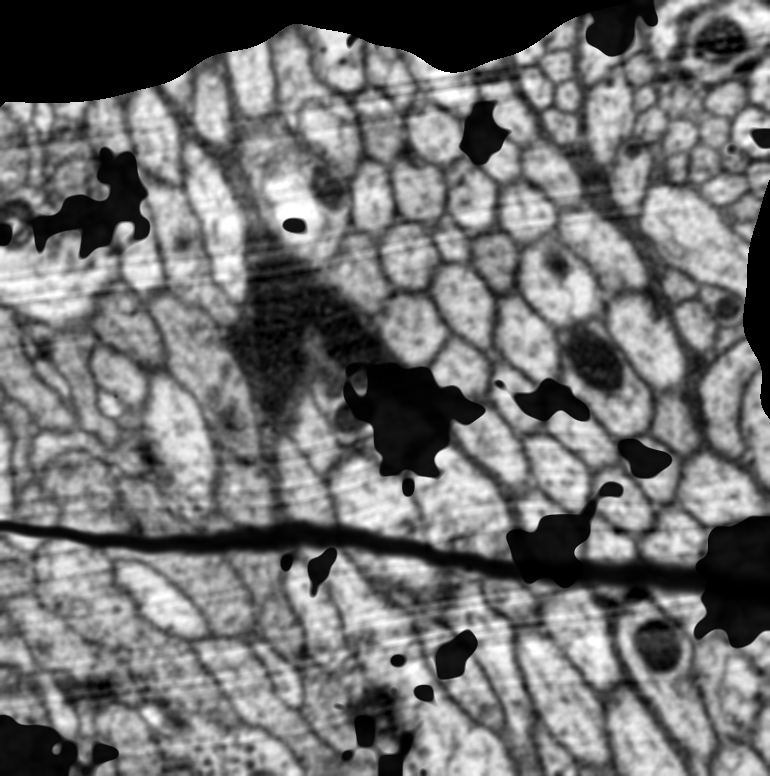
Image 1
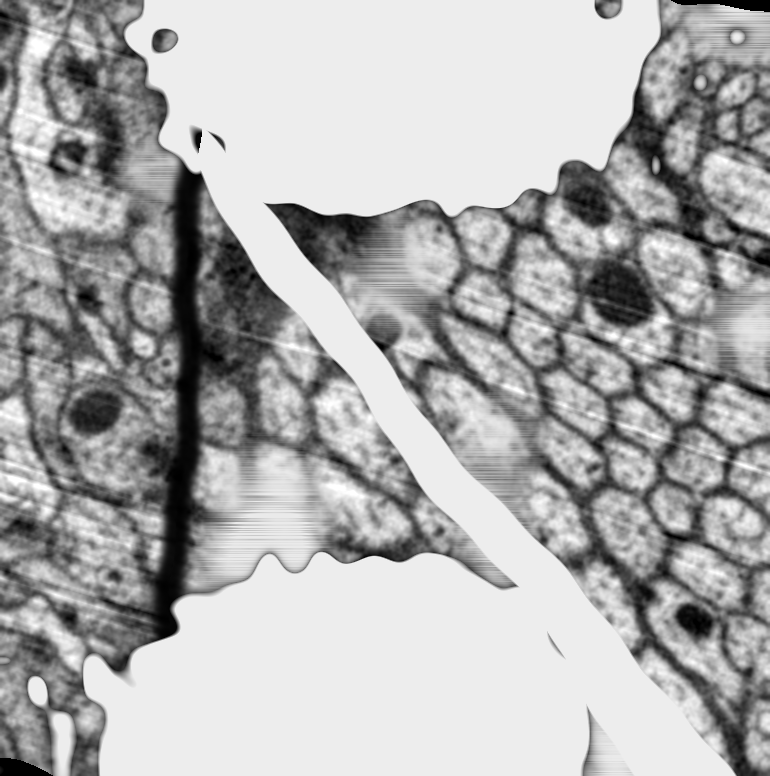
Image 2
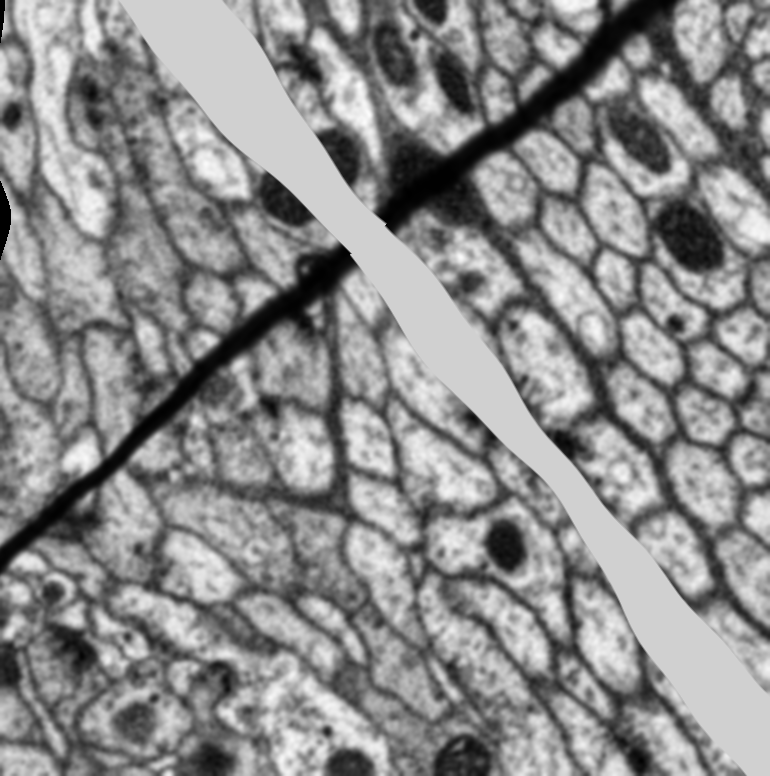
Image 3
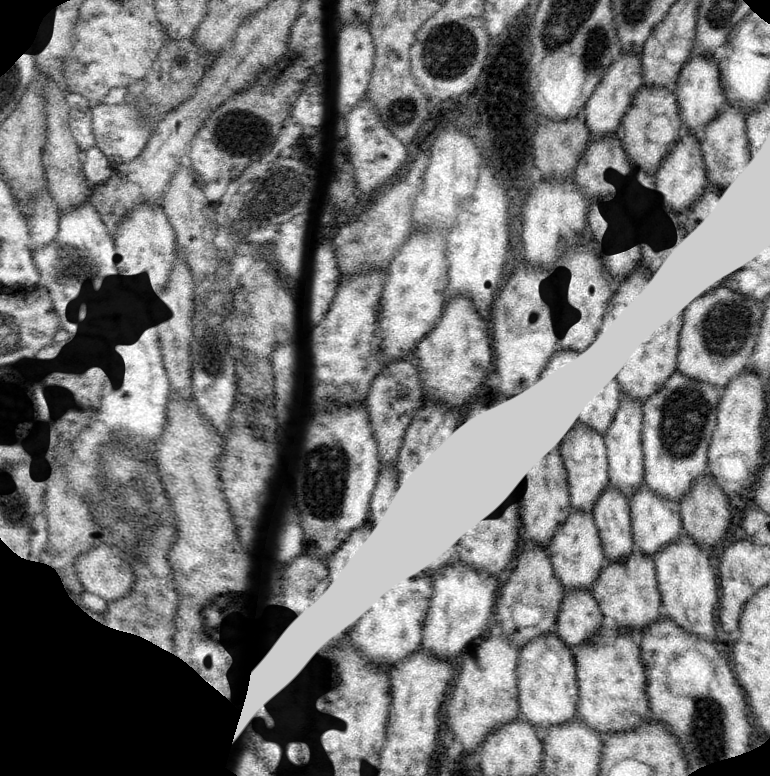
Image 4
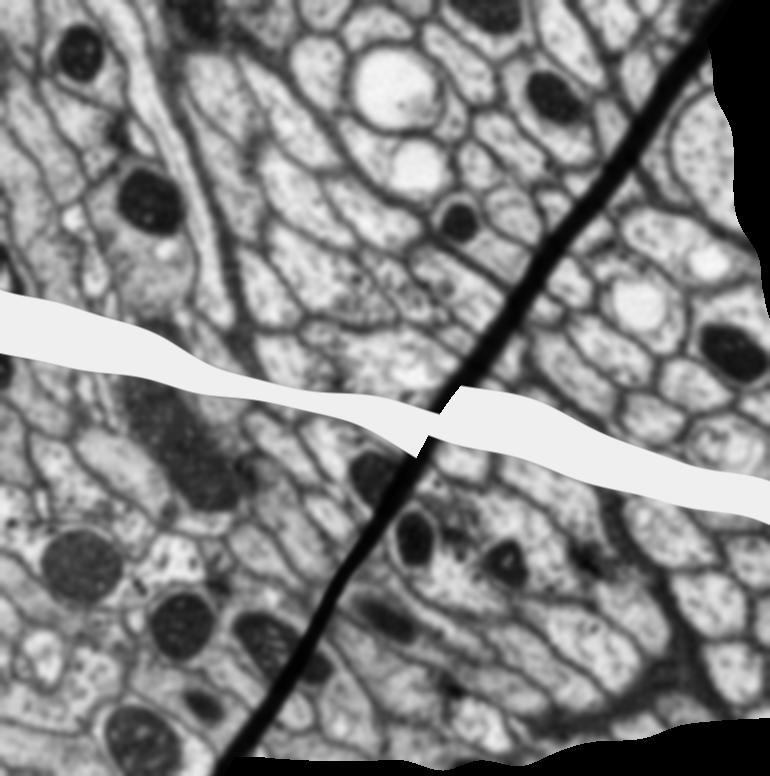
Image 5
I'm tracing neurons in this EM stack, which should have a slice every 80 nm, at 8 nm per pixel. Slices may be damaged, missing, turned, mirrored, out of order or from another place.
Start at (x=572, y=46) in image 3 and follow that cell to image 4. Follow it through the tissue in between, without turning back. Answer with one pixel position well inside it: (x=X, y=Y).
(x=700, y=95)

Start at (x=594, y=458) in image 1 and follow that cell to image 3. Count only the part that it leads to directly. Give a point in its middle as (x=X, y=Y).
(x=679, y=318)

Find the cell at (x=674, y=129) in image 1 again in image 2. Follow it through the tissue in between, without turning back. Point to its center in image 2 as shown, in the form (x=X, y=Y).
(x=738, y=89)

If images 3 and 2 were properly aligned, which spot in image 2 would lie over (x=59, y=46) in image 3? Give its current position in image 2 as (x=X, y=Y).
(x=45, y=14)

